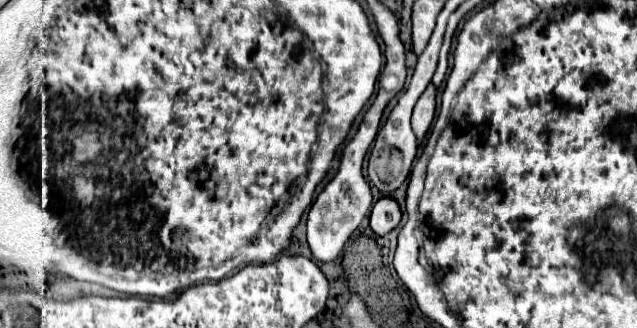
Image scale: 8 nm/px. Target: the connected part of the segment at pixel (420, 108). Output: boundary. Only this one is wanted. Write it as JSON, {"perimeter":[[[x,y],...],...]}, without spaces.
{"perimeter":[[[429,85],[425,89],[425,93],[419,97],[419,101],[415,103],[413,117],[411,117],[411,127],[417,135],[417,143],[423,143],[423,139],[431,127],[433,115],[435,115],[435,87]]]}

